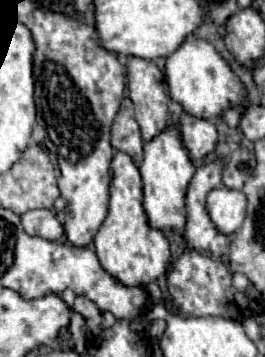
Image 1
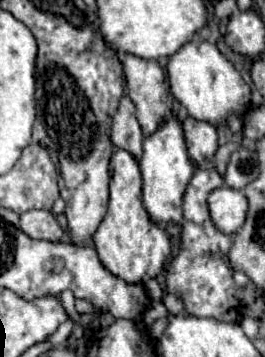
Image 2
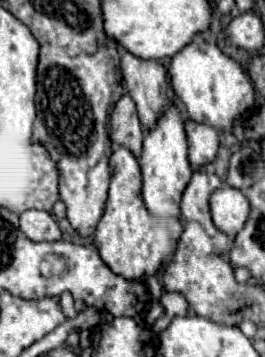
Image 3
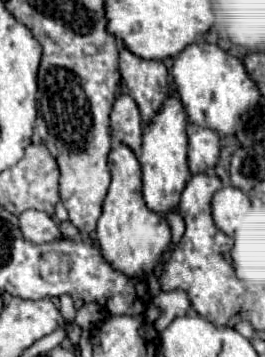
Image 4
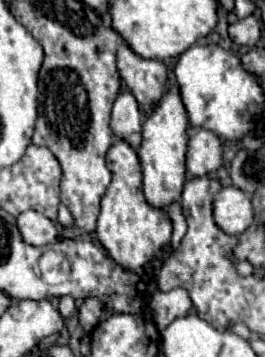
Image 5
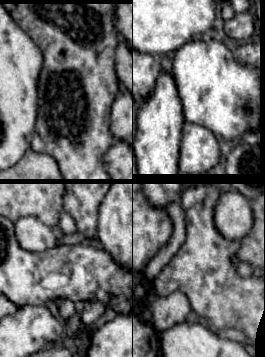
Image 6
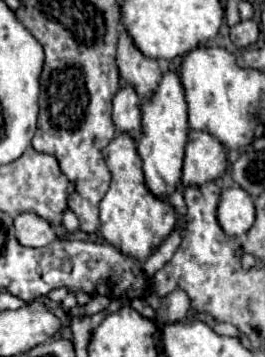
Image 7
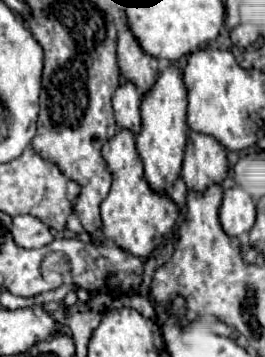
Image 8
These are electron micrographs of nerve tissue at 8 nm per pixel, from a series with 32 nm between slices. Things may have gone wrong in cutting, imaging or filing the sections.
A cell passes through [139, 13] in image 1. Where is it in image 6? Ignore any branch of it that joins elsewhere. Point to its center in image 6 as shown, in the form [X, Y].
[160, 8]

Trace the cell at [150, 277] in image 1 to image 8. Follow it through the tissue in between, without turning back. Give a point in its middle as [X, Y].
[137, 218]

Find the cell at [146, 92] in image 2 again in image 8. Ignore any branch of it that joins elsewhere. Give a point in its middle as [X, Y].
[137, 66]

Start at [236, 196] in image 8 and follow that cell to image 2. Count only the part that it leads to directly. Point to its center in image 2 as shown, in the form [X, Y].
[228, 206]

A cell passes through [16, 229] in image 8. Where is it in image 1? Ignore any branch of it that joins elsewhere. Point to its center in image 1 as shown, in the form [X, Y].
[42, 223]

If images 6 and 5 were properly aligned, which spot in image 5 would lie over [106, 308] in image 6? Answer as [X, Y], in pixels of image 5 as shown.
[107, 303]

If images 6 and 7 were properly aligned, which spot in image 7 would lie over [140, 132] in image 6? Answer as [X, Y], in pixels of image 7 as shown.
[145, 137]

